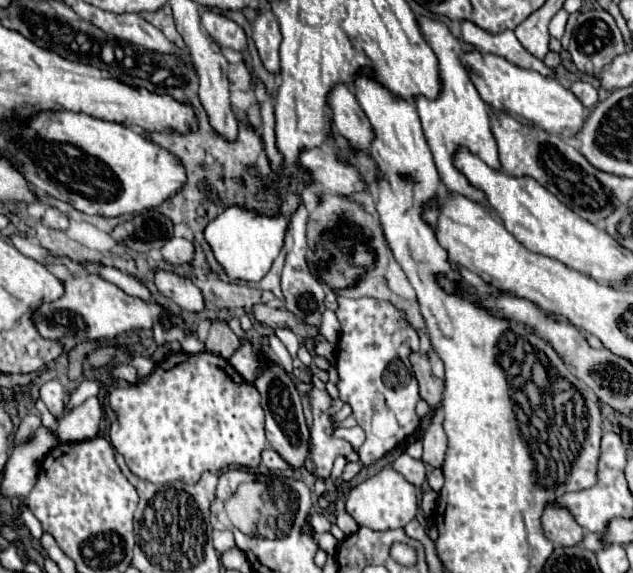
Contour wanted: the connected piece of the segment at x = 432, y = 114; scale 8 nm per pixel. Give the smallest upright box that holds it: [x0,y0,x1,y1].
[415,17,501,201]

